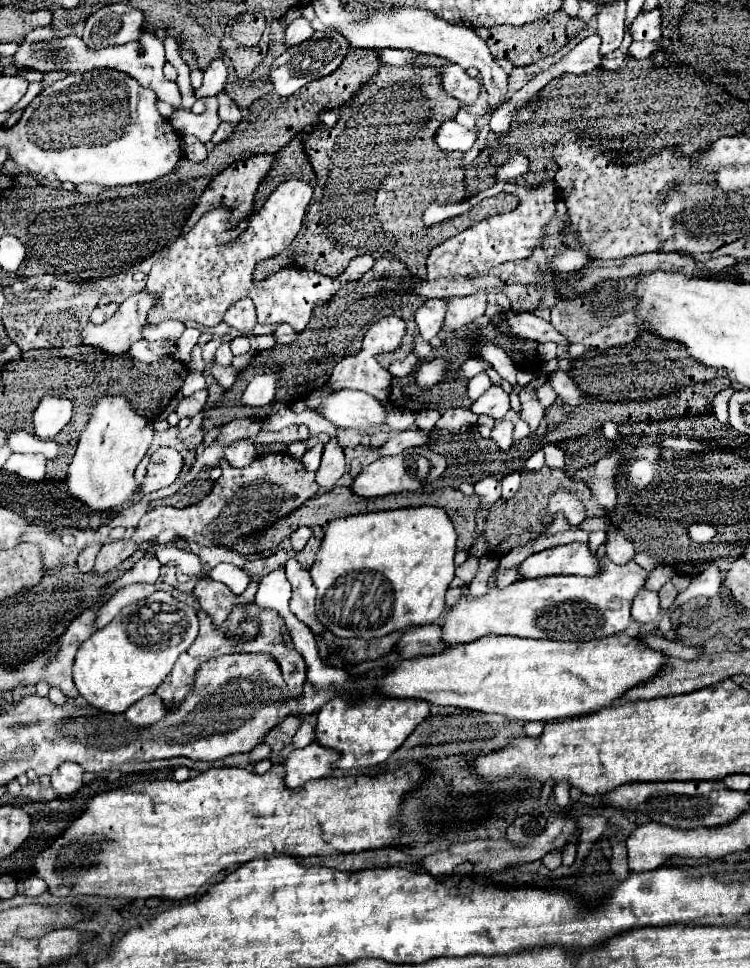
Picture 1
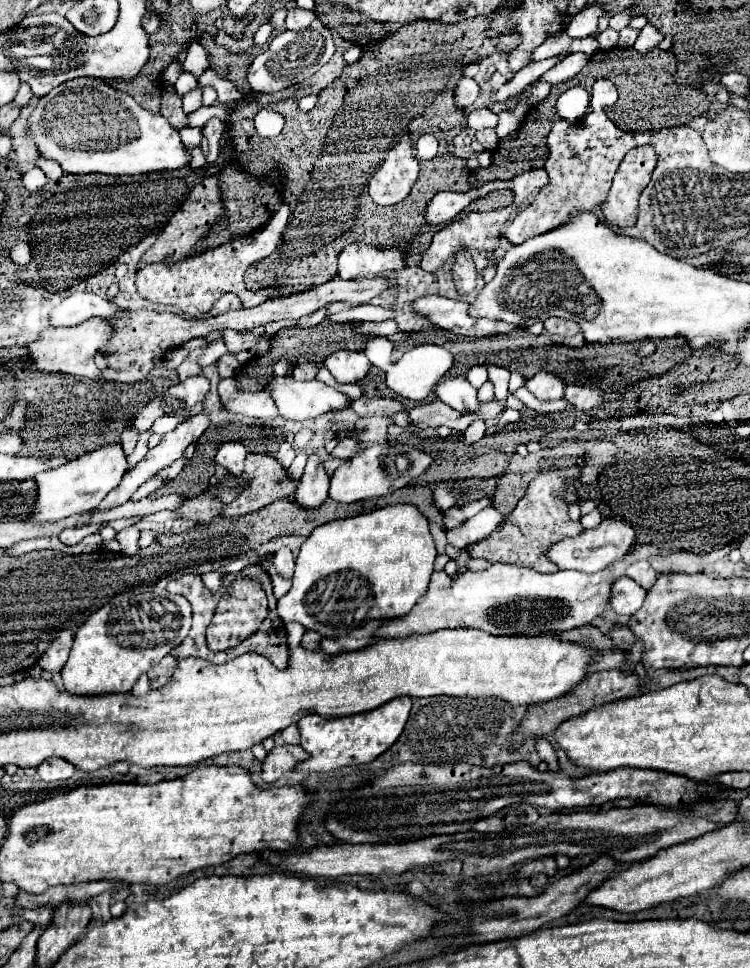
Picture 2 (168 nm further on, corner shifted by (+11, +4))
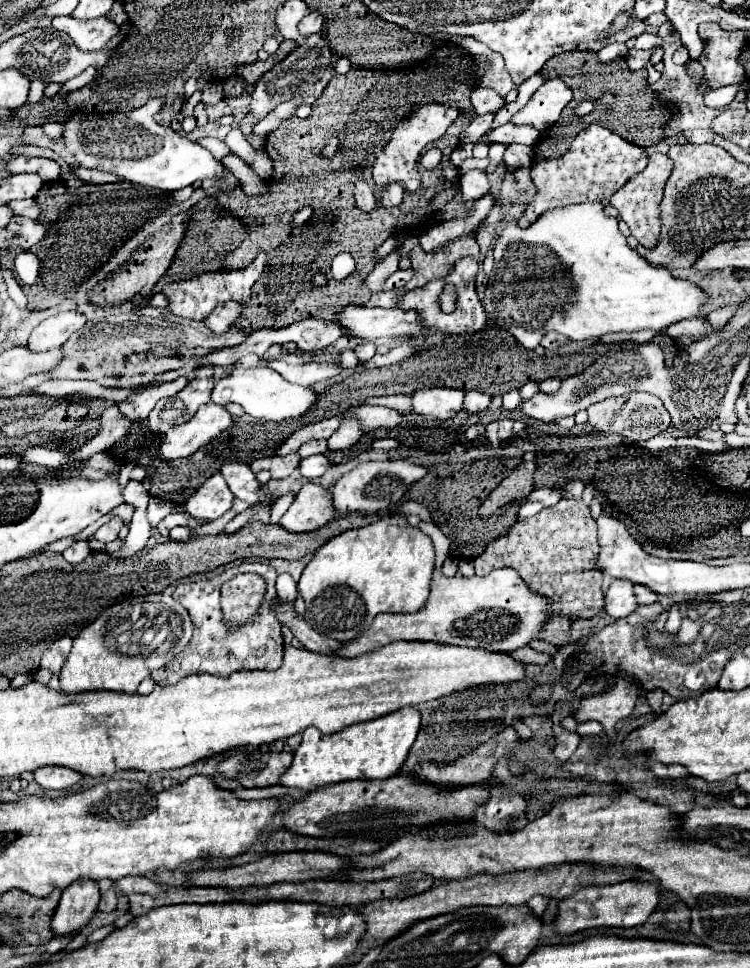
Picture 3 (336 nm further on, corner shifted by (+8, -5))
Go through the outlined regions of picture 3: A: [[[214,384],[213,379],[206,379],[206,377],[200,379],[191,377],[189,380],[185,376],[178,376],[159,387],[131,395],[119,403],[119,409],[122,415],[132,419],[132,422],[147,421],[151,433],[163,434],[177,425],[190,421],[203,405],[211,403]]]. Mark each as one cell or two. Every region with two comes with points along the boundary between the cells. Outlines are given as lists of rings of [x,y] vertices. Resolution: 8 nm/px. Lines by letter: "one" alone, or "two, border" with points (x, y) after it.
A: two, border (189, 380), (173, 394), (161, 398), (149, 411), (146, 417), (147, 420)

